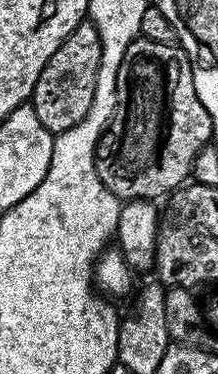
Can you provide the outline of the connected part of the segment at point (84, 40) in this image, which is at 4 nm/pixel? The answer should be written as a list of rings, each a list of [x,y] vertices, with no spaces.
[[[91,20],[80,22],[73,29],[71,36],[59,44],[55,56],[47,60],[43,72],[33,89],[31,104],[35,108],[35,116],[39,116],[43,128],[53,135],[75,128],[79,120],[87,116],[87,108],[91,108],[91,100],[95,96],[95,76],[99,72],[101,59],[101,41],[99,32]]]

